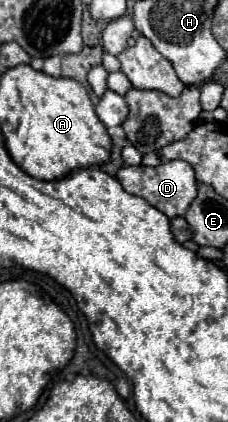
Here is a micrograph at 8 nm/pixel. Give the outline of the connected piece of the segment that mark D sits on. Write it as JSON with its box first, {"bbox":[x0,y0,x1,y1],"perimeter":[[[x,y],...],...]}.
{"bbox":[117,160,195,218],"perimeter":[[[171,160],[163,162],[159,166],[121,166],[117,170],[117,180],[123,184],[123,188],[135,196],[145,198],[153,208],[163,212],[169,218],[183,216],[187,212],[191,200],[195,198],[195,172],[185,160]]]}

